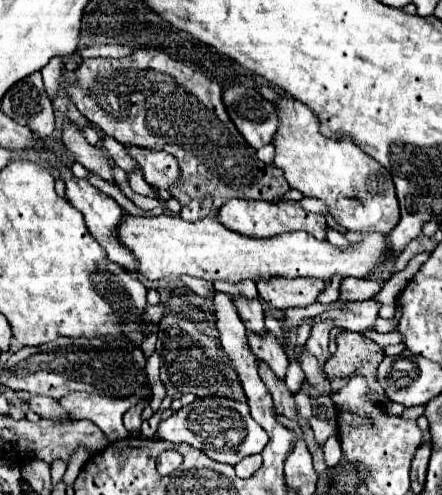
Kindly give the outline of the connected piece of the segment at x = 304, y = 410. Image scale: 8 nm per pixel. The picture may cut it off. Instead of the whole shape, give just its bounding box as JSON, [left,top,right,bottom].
[294,380,314,420]

